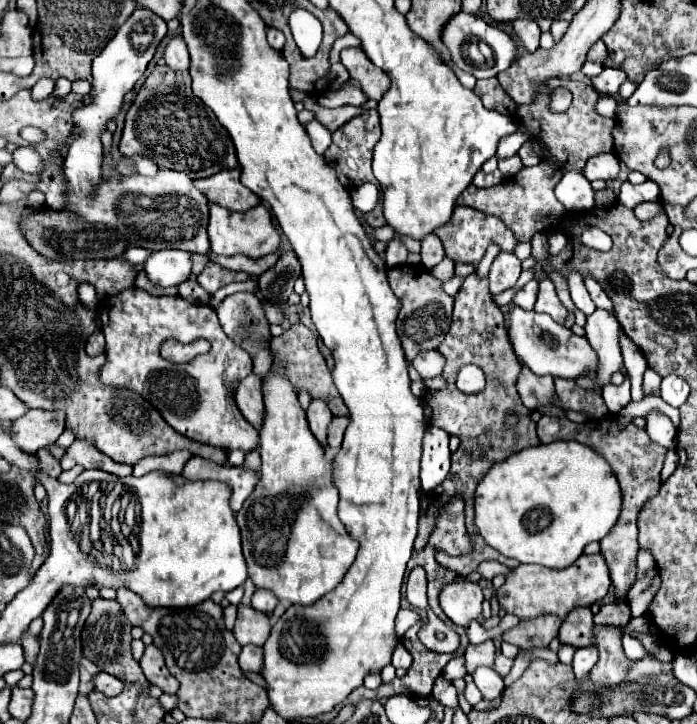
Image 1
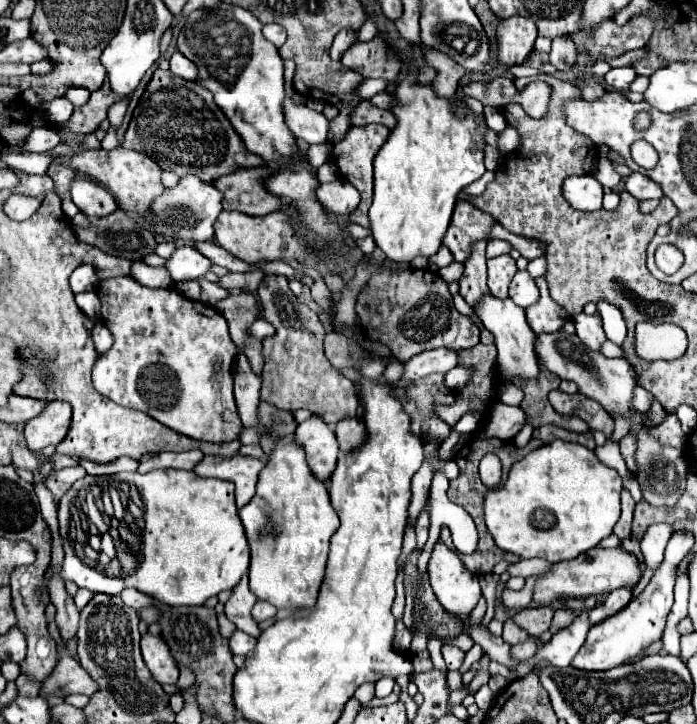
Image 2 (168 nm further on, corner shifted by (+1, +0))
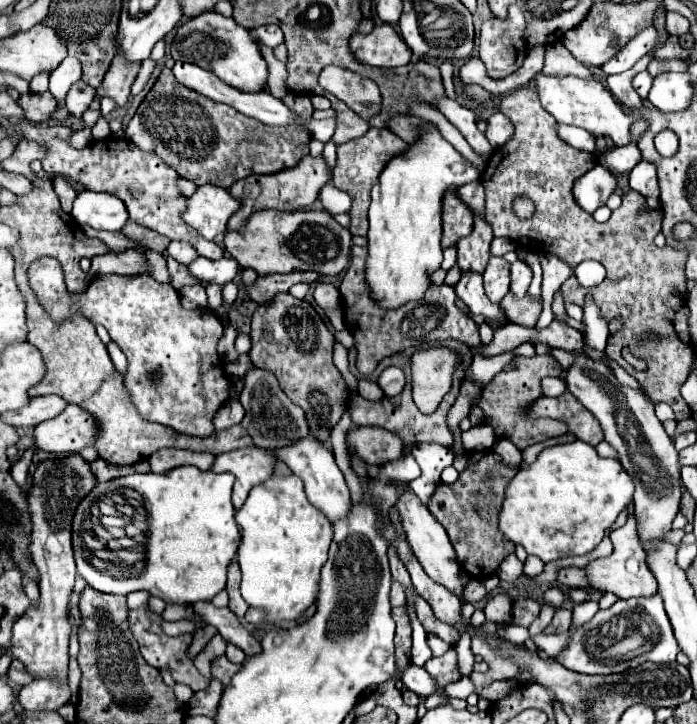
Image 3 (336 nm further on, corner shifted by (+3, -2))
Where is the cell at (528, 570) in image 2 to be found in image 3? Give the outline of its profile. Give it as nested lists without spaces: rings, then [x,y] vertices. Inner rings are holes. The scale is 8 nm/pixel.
[[[567,567],[559,571],[557,581],[561,583],[561,587],[589,587],[589,579],[585,579],[585,569],[579,567]]]

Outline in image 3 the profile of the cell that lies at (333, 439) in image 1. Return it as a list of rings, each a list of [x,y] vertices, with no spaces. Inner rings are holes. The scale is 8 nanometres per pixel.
[[[353,427],[349,429],[349,443],[355,447],[367,465],[379,465],[401,459],[405,445],[397,435],[379,427]]]

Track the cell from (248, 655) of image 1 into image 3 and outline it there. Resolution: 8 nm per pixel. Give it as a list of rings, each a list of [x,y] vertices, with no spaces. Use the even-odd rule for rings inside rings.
[[[199,601],[193,605],[193,609],[209,625],[213,625],[227,643],[241,647],[247,653],[247,657],[261,653],[261,643],[241,625],[241,621],[227,607],[213,607],[211,601]]]

